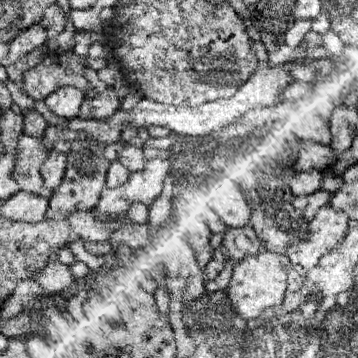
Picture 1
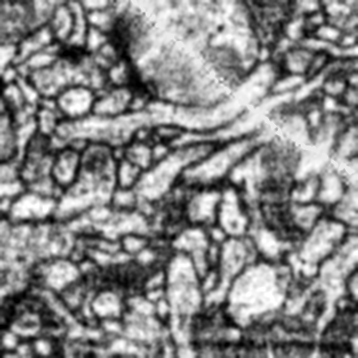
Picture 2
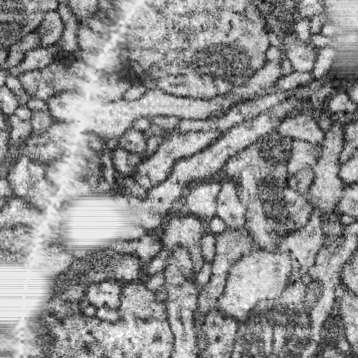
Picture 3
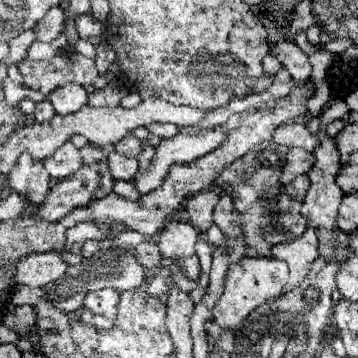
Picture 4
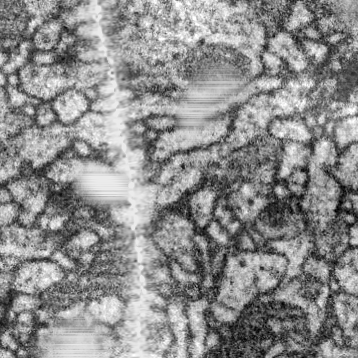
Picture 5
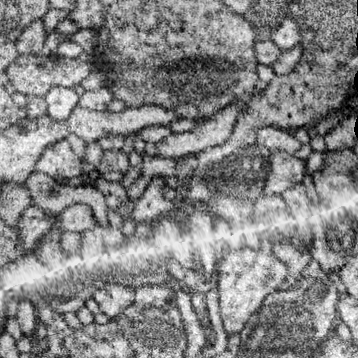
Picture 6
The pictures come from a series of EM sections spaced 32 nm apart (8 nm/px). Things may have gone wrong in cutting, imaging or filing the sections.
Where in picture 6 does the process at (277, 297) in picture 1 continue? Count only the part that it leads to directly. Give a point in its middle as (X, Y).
(244, 280)

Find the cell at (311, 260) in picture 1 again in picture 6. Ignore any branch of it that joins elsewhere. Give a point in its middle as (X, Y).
(297, 261)

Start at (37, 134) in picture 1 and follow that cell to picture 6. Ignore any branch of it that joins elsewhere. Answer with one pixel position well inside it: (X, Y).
(36, 107)

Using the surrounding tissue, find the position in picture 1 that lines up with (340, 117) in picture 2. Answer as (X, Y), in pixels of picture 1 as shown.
(351, 115)

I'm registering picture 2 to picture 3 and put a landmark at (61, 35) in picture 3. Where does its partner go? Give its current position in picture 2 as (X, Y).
(70, 32)

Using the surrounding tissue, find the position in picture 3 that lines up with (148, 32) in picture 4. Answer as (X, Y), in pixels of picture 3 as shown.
(149, 24)

